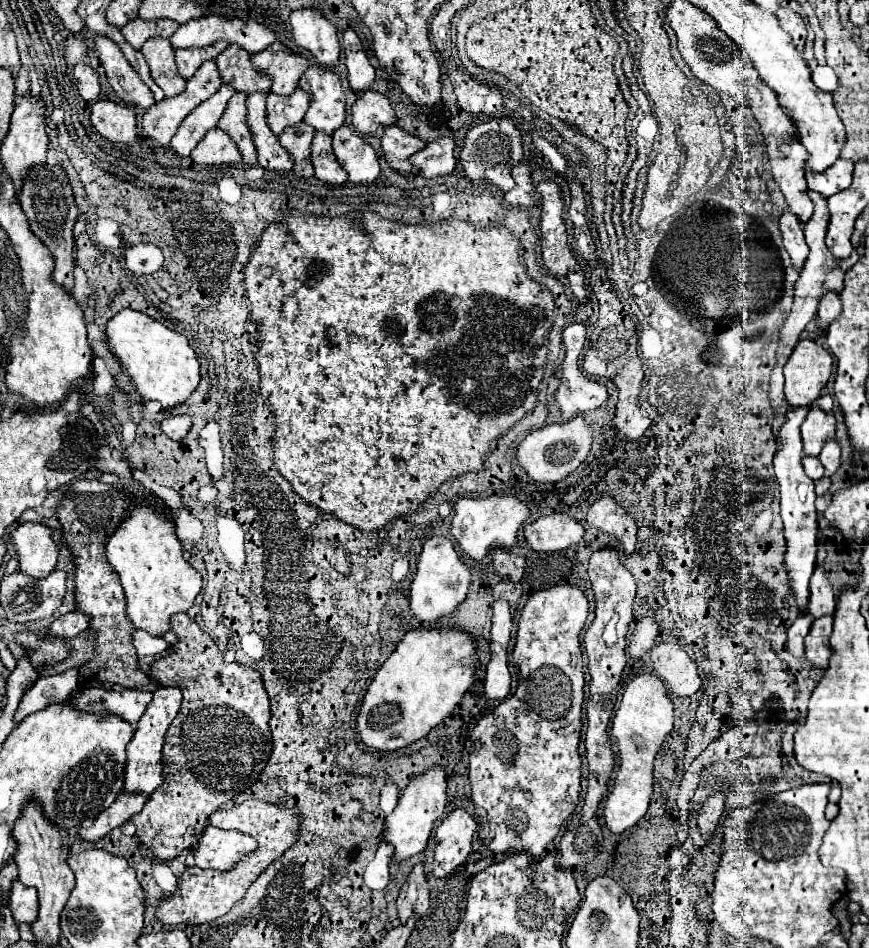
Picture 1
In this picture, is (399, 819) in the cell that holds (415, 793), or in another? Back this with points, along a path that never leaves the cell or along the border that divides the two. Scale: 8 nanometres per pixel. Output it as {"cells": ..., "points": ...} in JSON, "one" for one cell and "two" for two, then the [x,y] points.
{"cells":"one","points":[[406,806]]}

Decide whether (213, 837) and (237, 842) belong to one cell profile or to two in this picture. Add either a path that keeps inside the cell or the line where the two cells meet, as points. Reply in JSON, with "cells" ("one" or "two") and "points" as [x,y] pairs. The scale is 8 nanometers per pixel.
{"cells":"one","points":[[225,838]]}

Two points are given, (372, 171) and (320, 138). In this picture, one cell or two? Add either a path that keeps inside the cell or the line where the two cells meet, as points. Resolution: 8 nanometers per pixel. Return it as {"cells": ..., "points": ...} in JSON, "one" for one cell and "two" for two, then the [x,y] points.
{"cells":"two","points":[[331,136],[333,153],[339,165],[347,172],[348,182]]}

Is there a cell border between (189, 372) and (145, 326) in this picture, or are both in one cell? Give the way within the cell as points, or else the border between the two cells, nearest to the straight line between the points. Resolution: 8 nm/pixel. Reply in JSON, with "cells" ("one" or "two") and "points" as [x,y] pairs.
{"cells":"one","points":[[164,352]]}

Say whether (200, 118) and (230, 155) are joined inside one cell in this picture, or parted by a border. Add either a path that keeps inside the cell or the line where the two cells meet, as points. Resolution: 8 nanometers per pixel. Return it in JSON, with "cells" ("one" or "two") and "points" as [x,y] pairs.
{"cells":"two","points":[[190,158],[190,154],[197,147],[199,141],[211,129],[218,126]]}

